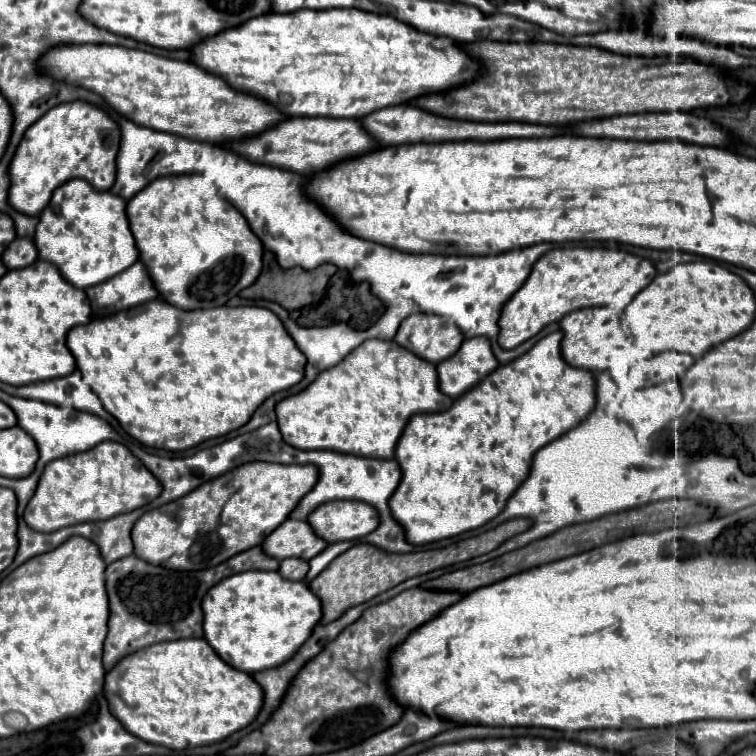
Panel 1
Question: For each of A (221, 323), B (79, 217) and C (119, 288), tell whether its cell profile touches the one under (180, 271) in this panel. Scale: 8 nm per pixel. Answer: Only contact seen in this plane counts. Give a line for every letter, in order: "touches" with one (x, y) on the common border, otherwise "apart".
A: touches (189, 310)
B: touches (130, 230)
C: touches (150, 277)

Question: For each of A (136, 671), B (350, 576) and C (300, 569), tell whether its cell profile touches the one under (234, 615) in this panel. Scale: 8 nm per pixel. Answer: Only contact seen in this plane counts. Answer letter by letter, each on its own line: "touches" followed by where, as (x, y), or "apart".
A: touches (222, 659)
B: touches (319, 601)
C: touches (287, 578)

